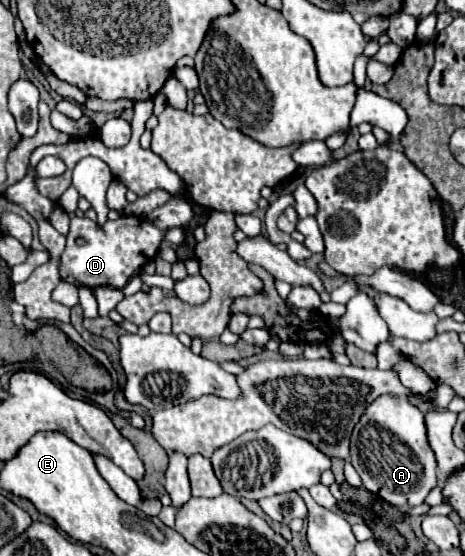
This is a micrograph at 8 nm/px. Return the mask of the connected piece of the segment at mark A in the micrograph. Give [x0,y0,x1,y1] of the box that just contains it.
[350,396,436,506]

